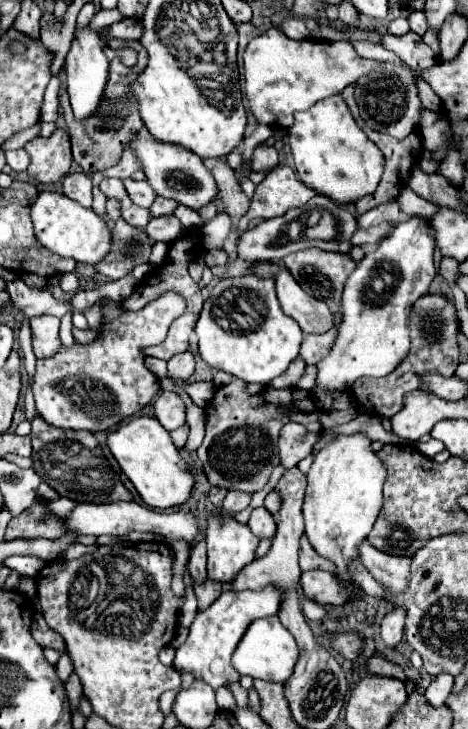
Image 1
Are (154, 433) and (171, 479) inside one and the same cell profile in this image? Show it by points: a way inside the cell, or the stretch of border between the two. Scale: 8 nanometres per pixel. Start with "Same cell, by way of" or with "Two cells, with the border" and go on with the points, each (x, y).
Same cell, by way of (157, 454)

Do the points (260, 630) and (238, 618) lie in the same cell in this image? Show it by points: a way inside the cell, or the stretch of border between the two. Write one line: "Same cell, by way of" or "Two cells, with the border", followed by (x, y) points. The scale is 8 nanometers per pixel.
Two cells, with the border (242, 676), (239, 672), (236, 672), (232, 664), (232, 656), (239, 641), (243, 638), (245, 631), (251, 623), (254, 623), (261, 617), (277, 614)

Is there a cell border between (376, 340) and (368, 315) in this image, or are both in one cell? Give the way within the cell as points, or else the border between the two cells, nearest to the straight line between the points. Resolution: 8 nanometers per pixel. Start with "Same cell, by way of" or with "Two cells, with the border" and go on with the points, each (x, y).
Same cell, by way of (372, 328)

